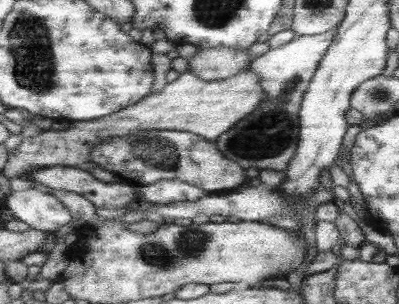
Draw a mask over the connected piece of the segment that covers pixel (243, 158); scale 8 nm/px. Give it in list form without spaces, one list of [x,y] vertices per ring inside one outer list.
[[[336,26],[321,34],[293,36],[289,42],[269,47],[265,54],[250,60],[247,70],[251,76],[257,77],[257,84],[265,92],[265,101],[215,140],[217,150],[225,158],[236,162],[244,170],[285,170],[297,143],[298,110],[302,96],[335,31]]]

